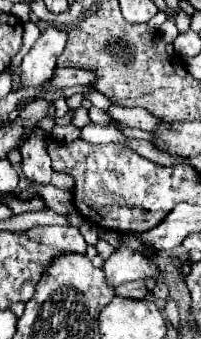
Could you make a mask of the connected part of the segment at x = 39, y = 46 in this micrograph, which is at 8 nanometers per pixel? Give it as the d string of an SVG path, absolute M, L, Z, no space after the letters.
M49 26L39 36L39 40L33 44L33 48L25 54L21 62L23 86L41 86L51 78L55 70L55 60L65 50L65 42L67 42L67 32L57 30L53 26Z

